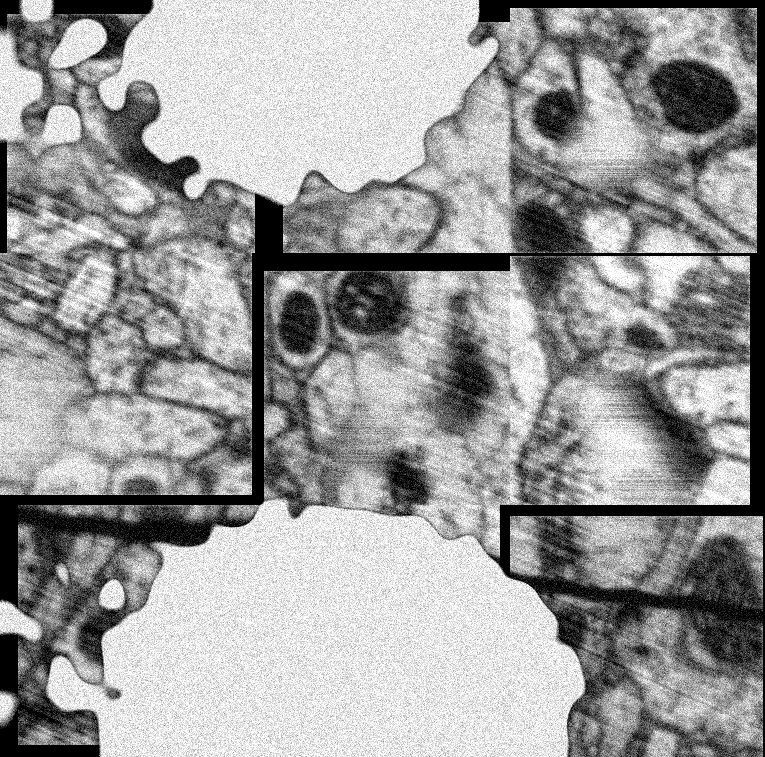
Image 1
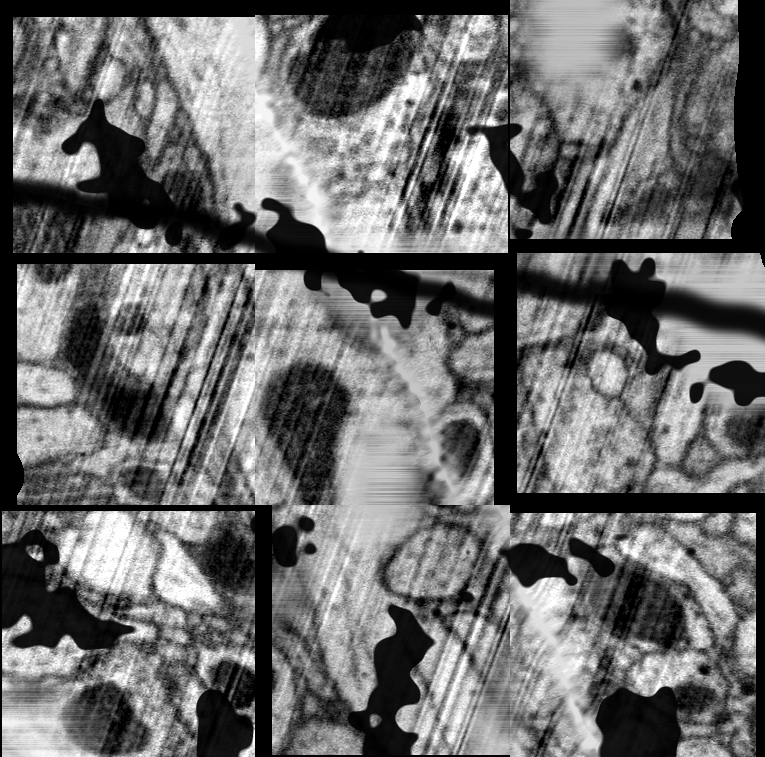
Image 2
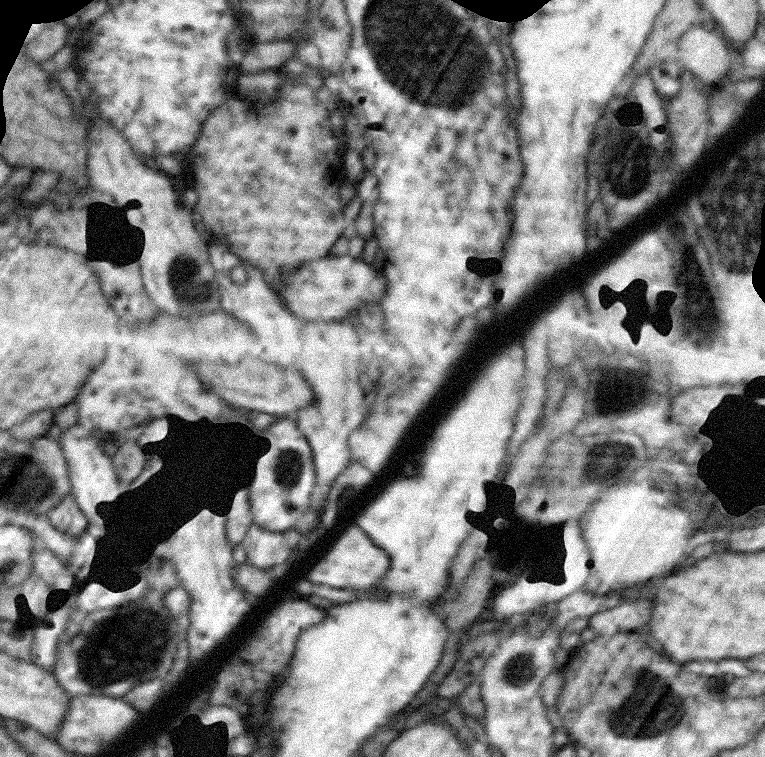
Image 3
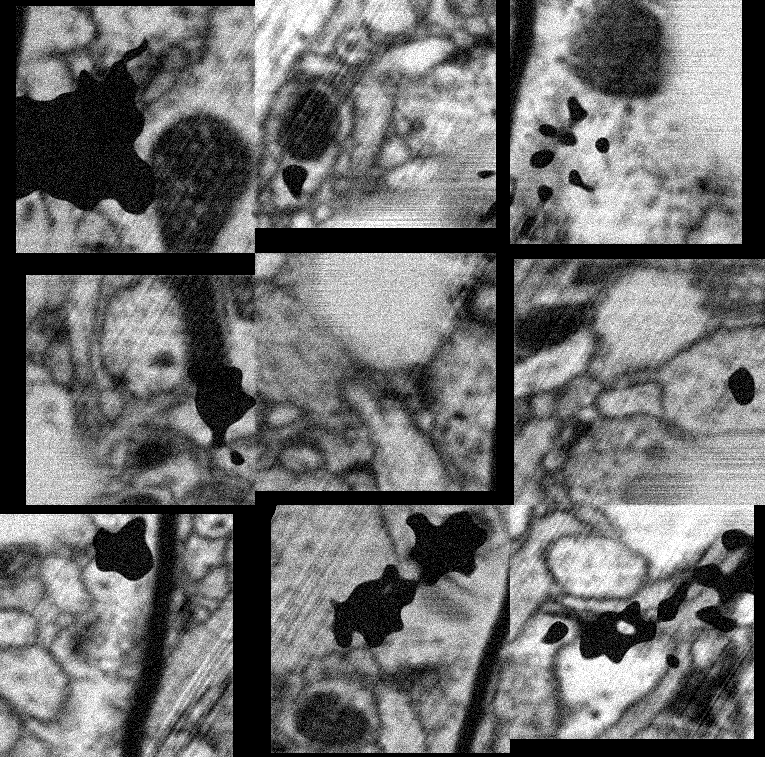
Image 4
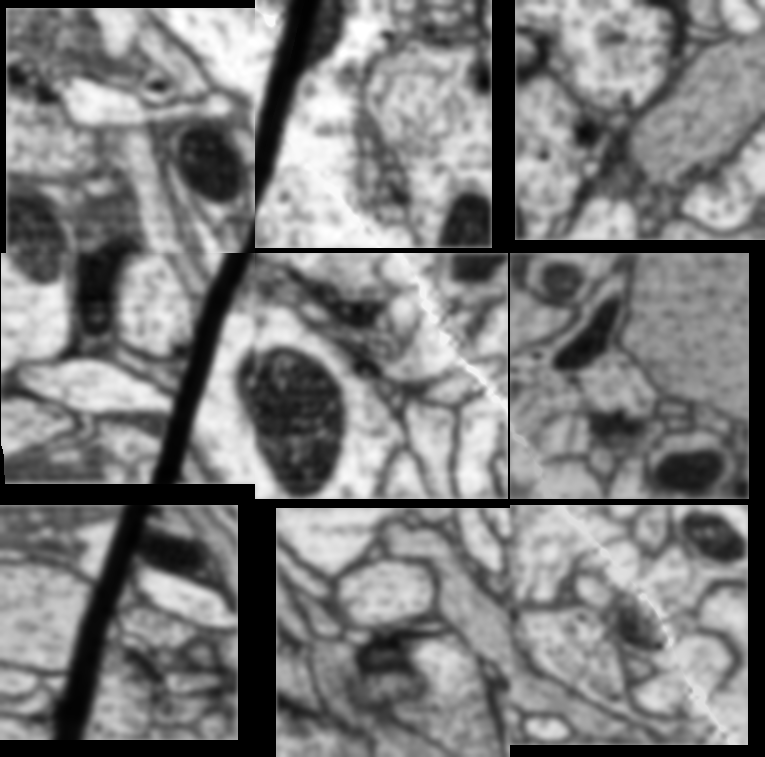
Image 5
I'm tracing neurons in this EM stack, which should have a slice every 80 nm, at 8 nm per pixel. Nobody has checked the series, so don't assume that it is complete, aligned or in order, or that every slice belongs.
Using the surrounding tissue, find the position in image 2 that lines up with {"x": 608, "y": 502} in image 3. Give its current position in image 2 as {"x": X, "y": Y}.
{"x": 138, "y": 525}

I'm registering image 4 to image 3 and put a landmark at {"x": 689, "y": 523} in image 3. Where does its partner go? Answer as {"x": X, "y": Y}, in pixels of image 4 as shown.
{"x": 707, "y": 300}

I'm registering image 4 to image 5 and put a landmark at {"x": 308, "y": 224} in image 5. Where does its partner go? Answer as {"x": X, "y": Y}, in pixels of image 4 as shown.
{"x": 628, "y": 229}

